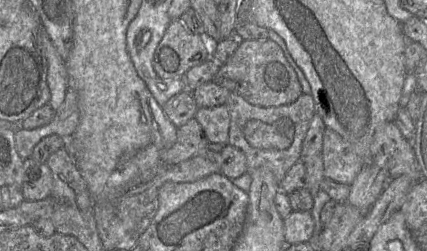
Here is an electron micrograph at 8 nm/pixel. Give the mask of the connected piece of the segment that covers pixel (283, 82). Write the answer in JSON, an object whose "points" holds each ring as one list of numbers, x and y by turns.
{"points":[[240,40,235,53,220,66,214,81,232,93,243,97,252,105,278,107,296,101,302,87,294,68,286,59,281,47,270,40]]}

